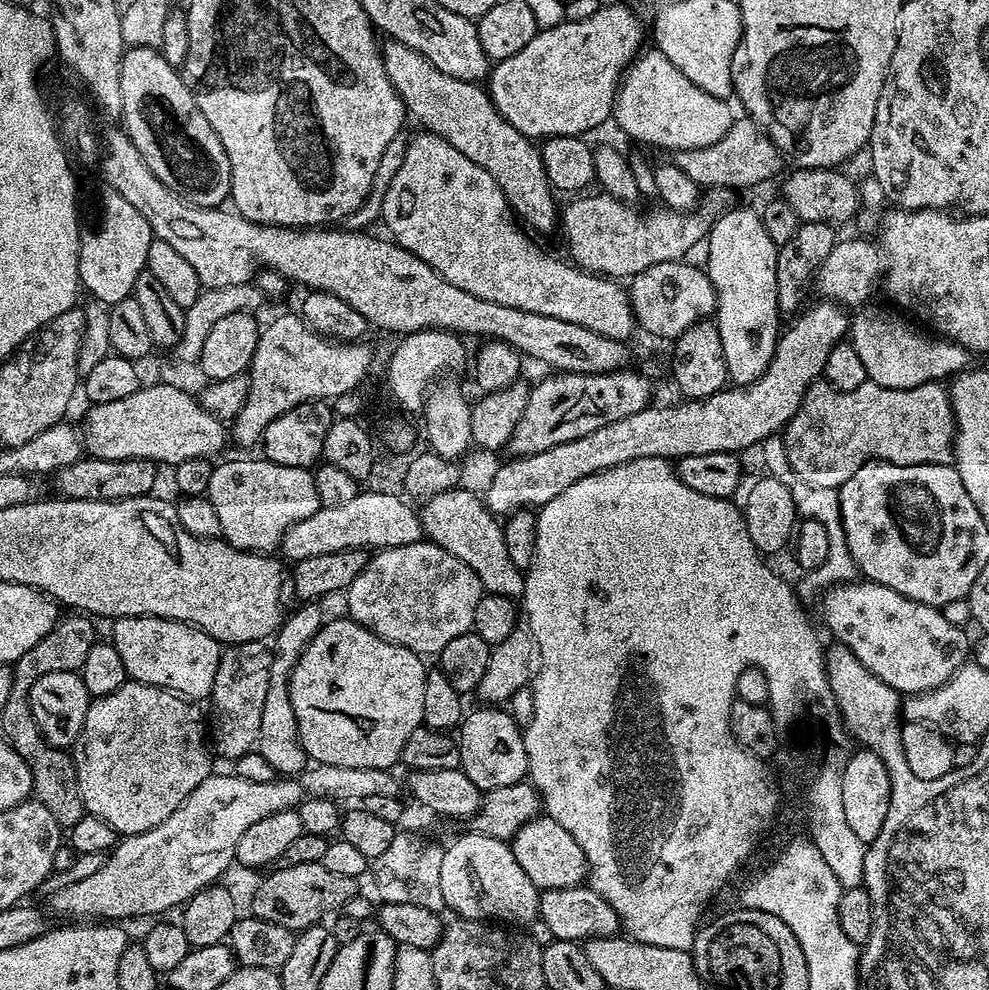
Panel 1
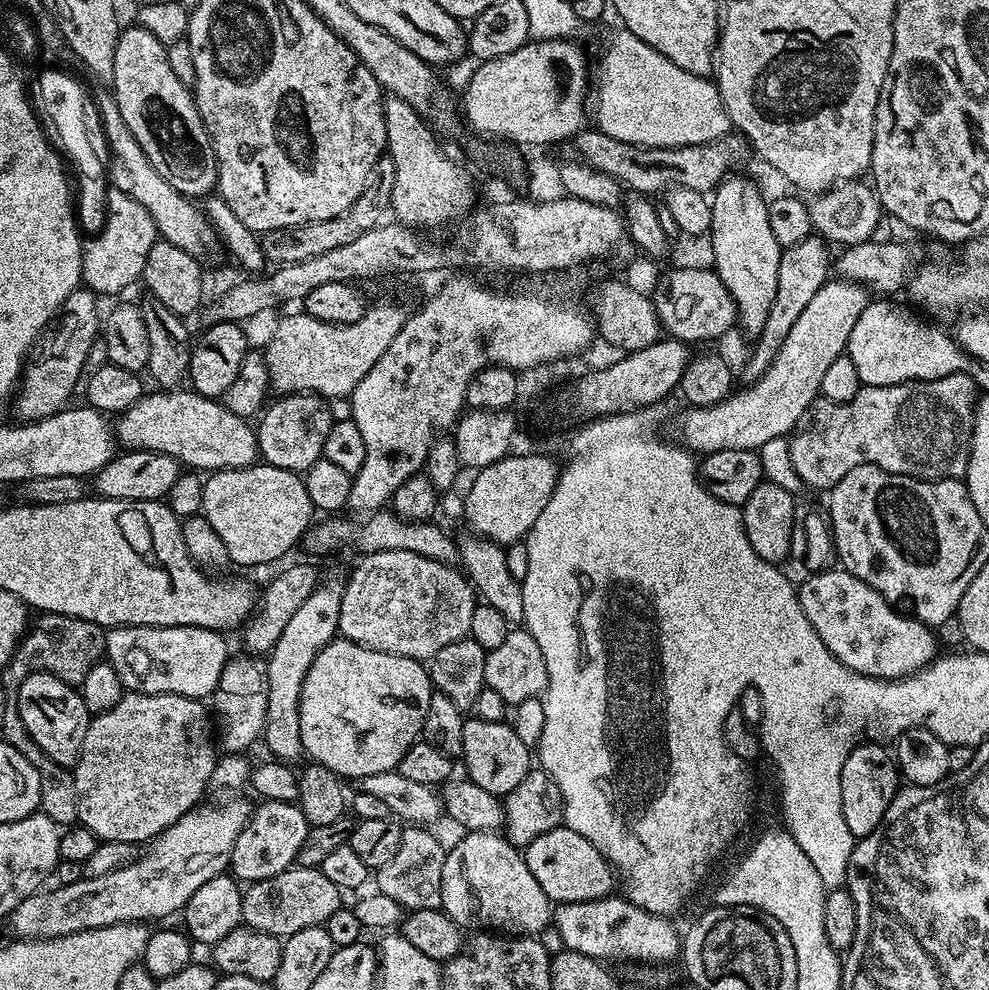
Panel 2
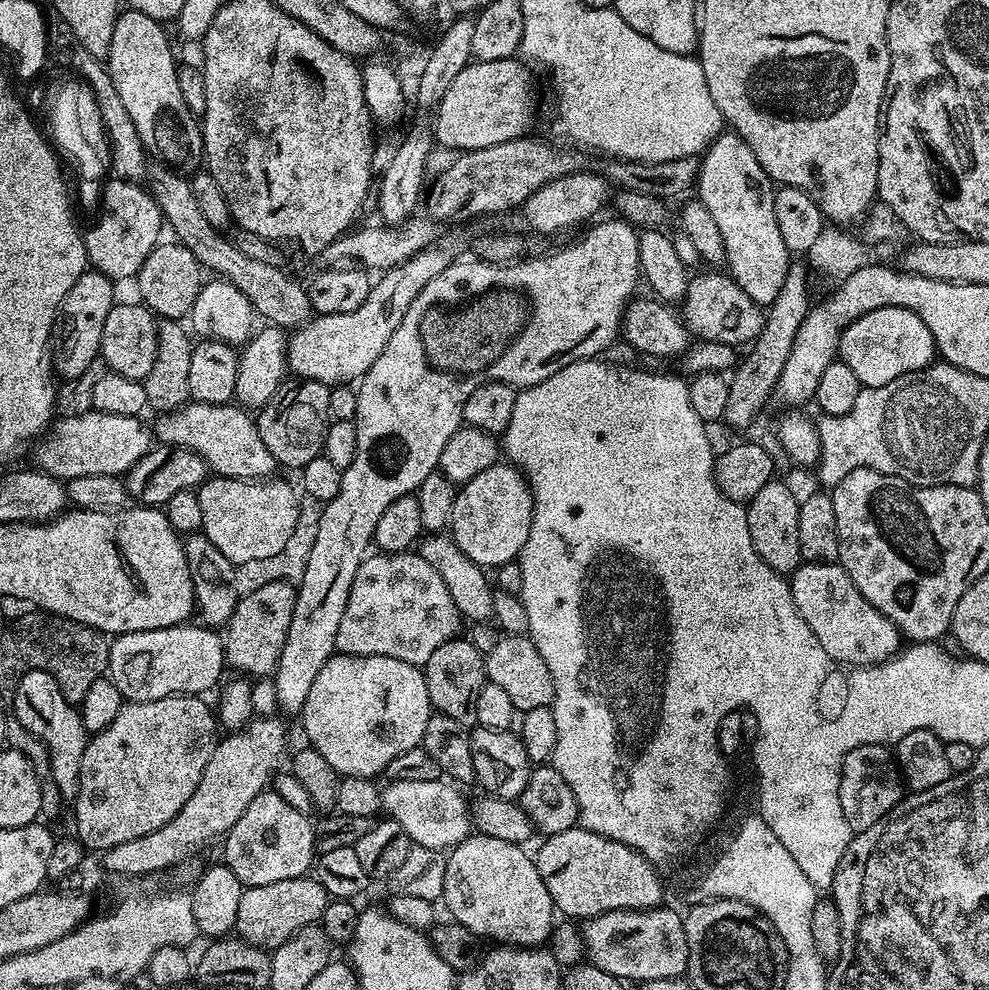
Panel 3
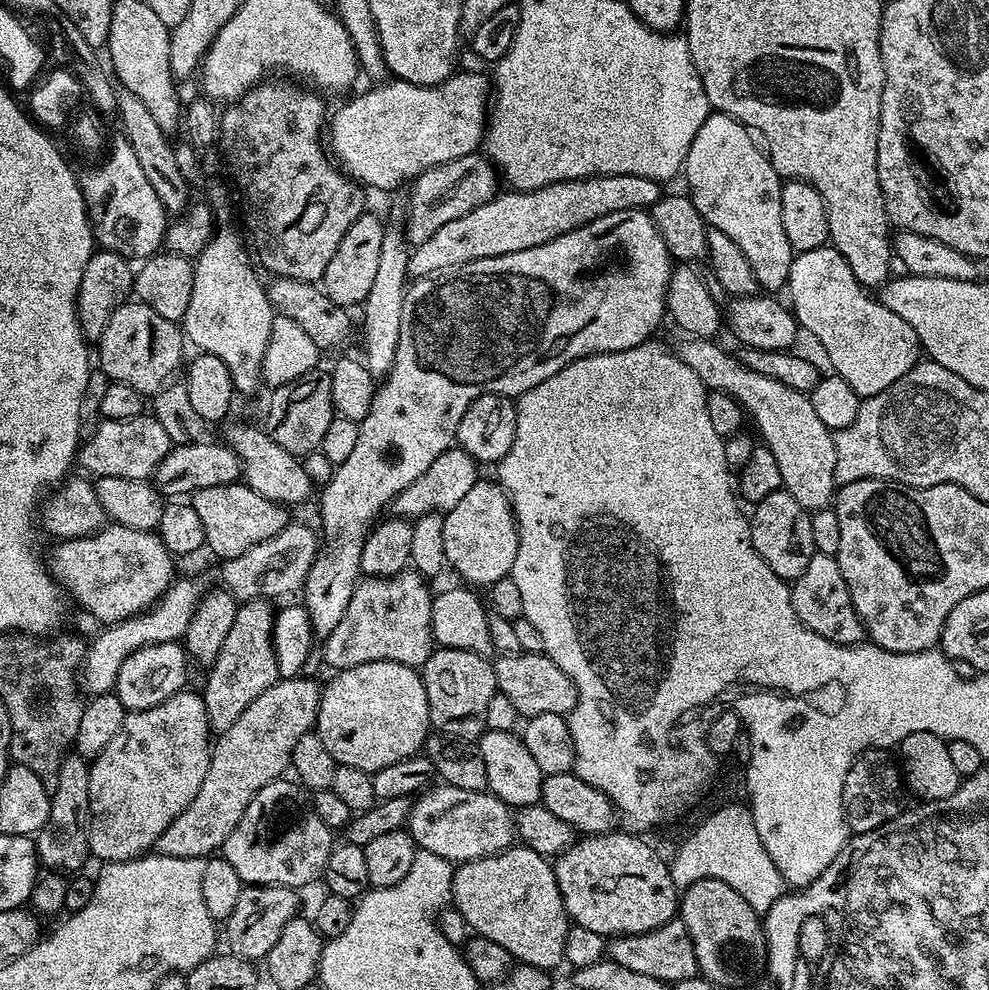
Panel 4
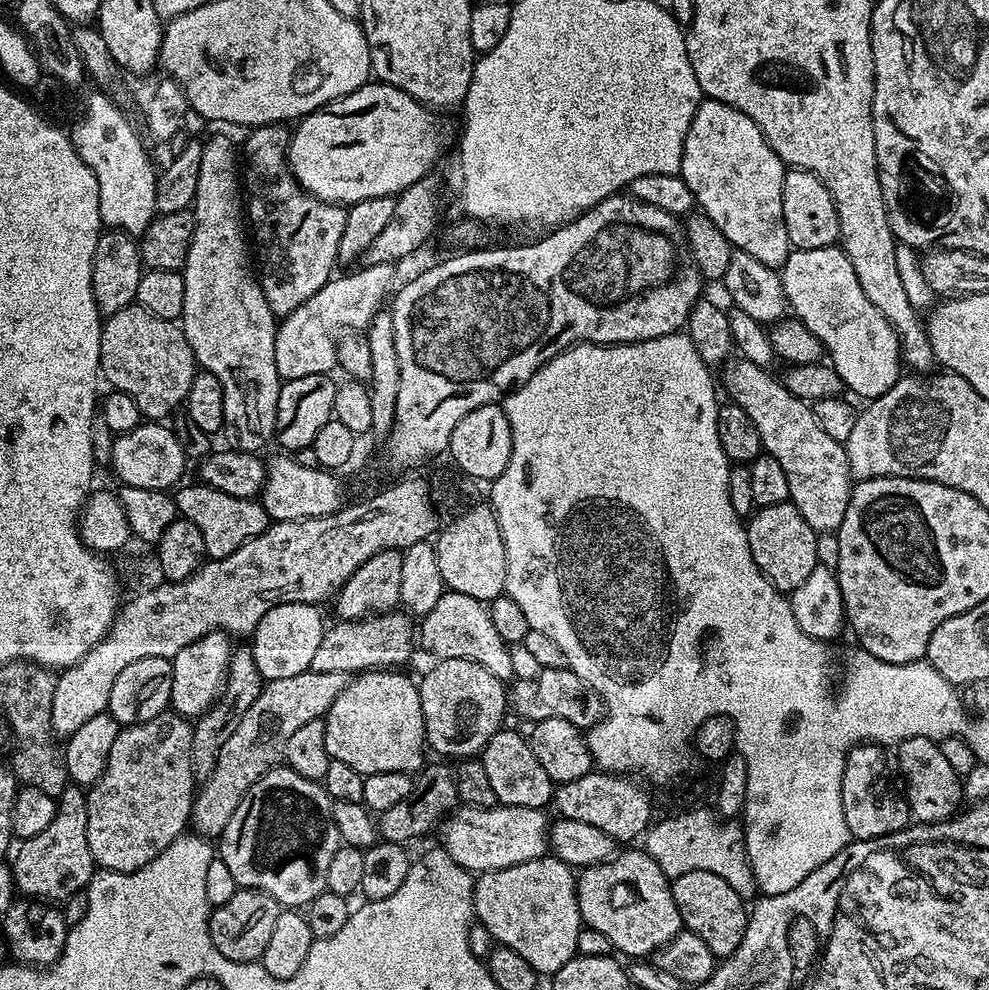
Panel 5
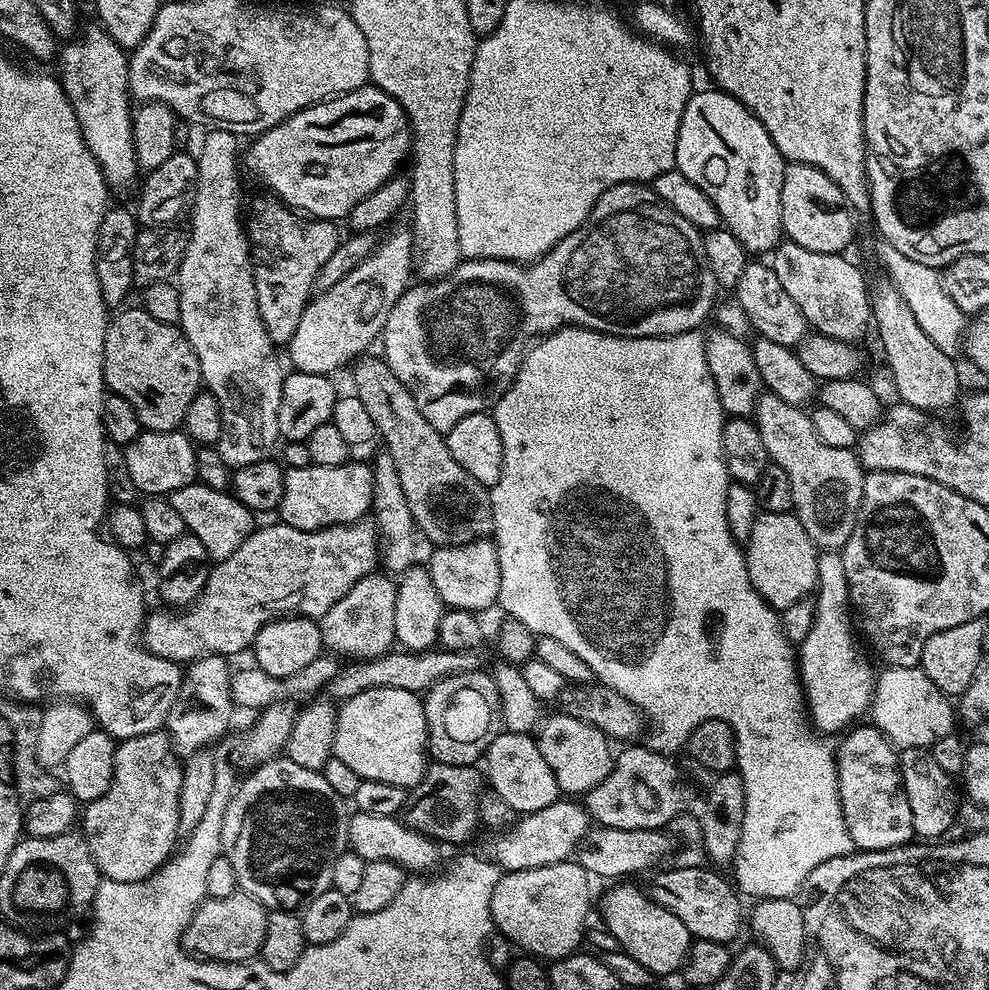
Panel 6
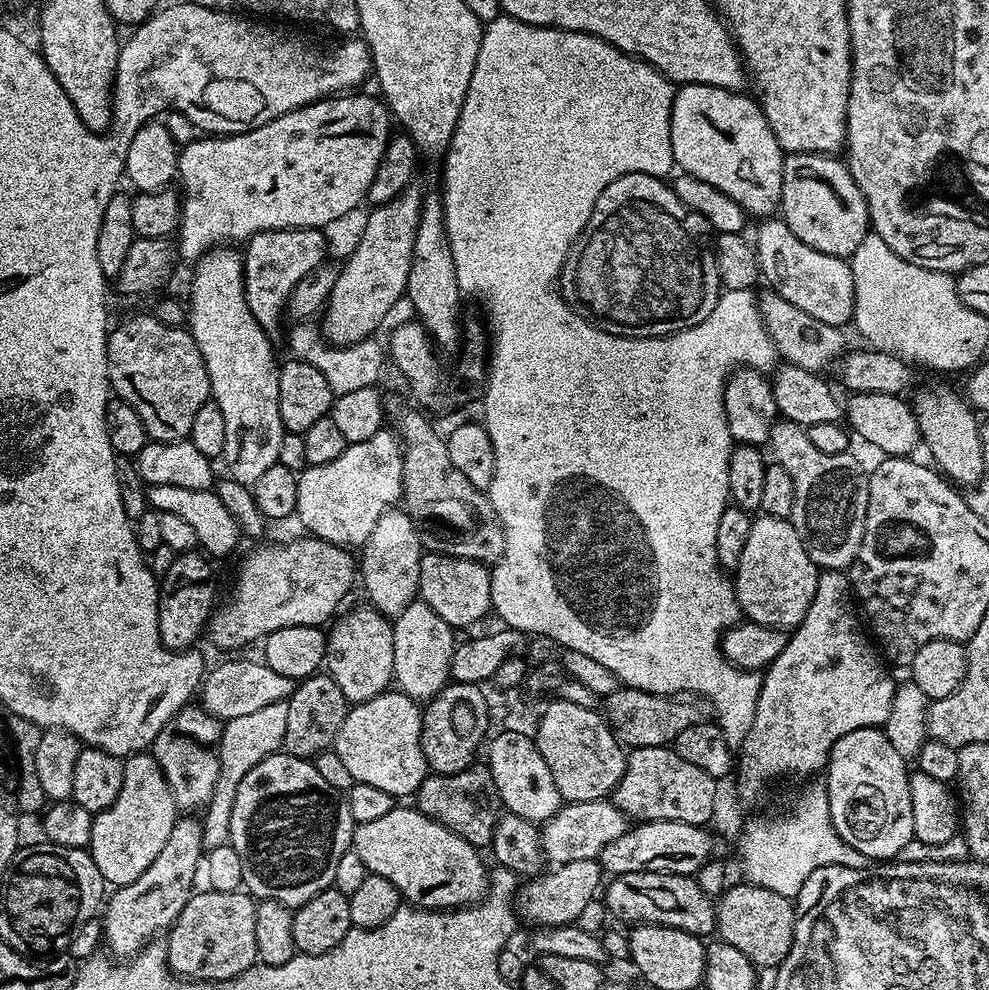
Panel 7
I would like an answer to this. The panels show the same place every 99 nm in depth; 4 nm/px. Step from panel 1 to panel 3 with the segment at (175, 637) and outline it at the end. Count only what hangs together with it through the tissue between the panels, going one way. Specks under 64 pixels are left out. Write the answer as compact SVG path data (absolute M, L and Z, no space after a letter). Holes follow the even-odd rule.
M183 624L174 627L155 628L150 631L119 633L109 645L108 663L109 679L112 679L125 701L157 701L152 692L165 696L201 695L210 689L220 678L226 668L223 637L215 630L200 624ZM152 680L172 680L168 688L152 688Z

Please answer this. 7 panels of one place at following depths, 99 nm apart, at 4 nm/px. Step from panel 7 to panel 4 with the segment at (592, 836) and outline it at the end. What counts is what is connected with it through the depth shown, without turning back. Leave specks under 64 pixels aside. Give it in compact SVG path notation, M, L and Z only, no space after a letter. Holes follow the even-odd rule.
M441 783L440 788L436 787L429 787L413 803L412 811L408 814L406 828L412 833L412 839L416 841L417 849L430 854L438 854L438 858L463 862L465 860L477 860L483 856L495 856L496 853L504 851L505 848L513 847L514 812L509 805L503 804L497 796L493 796L487 790L483 792L458 790L458 786L450 786L445 783Z

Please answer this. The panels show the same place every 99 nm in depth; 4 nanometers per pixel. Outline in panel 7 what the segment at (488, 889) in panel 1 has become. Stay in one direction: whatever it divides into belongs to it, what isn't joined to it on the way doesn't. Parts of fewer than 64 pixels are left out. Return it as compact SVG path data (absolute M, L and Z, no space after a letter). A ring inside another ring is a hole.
M599 859L583 860L582 862L566 862L555 865L553 872L545 871L539 878L528 878L519 885L515 898L517 913L524 916L532 926L553 928L563 924L577 923L580 915L588 908L592 899L597 899L602 888L600 876L602 869Z

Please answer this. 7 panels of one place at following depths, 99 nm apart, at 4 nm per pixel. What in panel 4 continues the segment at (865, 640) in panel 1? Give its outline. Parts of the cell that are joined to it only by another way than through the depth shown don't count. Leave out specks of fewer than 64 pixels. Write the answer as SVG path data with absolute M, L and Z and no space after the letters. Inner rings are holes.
M821 552L812 556L810 566L806 566L806 570L799 578L791 581L790 595L794 614L798 614L800 621L810 630L814 630L814 634L822 634L822 638L835 644L853 646L859 645L865 639L865 626L854 610L846 578L842 578L842 570L835 556L827 556Z

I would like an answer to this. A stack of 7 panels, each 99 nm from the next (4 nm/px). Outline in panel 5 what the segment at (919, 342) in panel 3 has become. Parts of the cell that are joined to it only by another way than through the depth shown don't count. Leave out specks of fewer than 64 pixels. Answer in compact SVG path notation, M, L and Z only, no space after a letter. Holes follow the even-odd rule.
M843 248L795 249L786 258L782 279L788 308L796 311L795 319L801 320L824 343L832 369L853 397L861 396L864 402L876 400L900 381L902 357L898 334L878 306L862 294L858 274L854 274L854 266L850 266Z

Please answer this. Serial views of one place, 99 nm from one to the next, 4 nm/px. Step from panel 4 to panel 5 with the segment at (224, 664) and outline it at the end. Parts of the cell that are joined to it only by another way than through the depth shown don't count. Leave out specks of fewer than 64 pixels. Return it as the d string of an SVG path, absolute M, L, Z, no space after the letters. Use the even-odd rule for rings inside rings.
M237 647L232 654L232 660L228 664L228 679L224 682L224 691L220 693L220 699L212 703L212 709L204 712L194 724L192 741L190 742L190 762L192 763L192 775L197 781L202 782L210 778L214 770L214 762L218 762L218 753L222 750L230 734L242 722L242 714L254 706L258 694L262 691L262 681L258 674L258 666L254 666L254 658L247 647Z

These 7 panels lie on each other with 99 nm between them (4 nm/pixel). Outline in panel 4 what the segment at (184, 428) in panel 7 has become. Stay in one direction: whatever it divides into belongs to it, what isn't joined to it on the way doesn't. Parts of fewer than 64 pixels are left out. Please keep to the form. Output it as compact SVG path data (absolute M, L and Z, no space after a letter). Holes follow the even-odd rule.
M129 302L118 306L106 322L106 330L100 335L99 371L108 375L109 381L134 386L140 395L148 398L169 383L172 371L185 359L186 337L177 322L162 318L151 306L141 302Z

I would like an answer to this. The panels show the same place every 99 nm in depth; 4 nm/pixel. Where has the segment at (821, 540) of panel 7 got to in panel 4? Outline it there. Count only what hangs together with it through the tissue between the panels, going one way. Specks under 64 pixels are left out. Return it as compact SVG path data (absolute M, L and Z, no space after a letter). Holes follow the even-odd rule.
M702 336L684 338L680 348L678 347L678 355L686 362L686 366L690 366L690 370L694 370L694 374L698 374L698 378L704 383L708 392L725 392L727 396L734 397L736 403L750 417L751 423L752 420L756 423L755 431L758 436L758 431L760 431L759 439L763 447L768 448L770 454L774 454L774 458L778 458L778 466L782 470L782 482L784 483L783 491L790 493L801 506L809 510L829 507L838 491L834 478L836 441L832 429L822 426L822 421L814 411L811 399L805 393L790 390L790 386L782 386L782 382L766 378L766 374L747 369L736 360L731 351L727 352L726 349L719 348L716 342L715 339Z

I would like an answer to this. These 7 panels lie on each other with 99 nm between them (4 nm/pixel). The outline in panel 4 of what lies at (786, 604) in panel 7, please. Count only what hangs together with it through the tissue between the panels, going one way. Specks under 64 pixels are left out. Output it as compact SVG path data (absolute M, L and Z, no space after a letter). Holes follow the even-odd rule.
M778 491L766 494L751 509L750 523L752 525L752 541L754 550L778 574L780 580L794 581L810 566L810 558L816 555L814 534L810 530L812 517L809 509L804 508L790 493Z

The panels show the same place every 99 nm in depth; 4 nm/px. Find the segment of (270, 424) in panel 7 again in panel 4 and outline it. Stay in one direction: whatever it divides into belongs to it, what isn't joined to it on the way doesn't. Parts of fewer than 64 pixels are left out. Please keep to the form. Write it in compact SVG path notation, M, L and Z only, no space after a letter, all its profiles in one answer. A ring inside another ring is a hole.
M217 227L212 239L194 260L193 290L190 304L182 319L182 331L187 343L200 352L214 354L226 362L230 370L233 389L244 396L252 396L260 388L260 367L264 364L264 355L268 352L268 343L272 340L272 316L274 309L268 301L265 285L260 285L252 264L248 261L248 252L240 241L240 236L232 228Z

